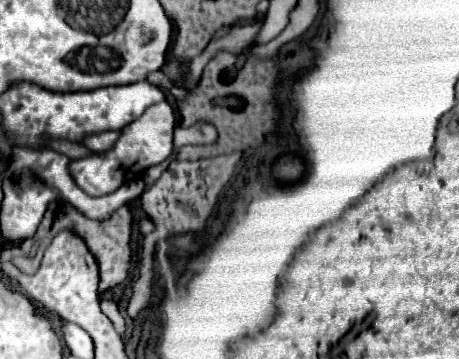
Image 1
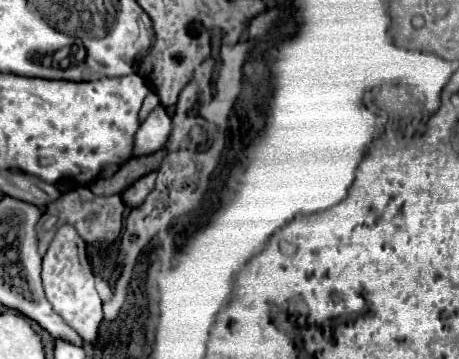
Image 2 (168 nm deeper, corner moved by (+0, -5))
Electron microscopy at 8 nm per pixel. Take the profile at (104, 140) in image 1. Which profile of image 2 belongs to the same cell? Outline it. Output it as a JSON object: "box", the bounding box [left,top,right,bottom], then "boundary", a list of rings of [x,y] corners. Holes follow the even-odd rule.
{"box":[139,92,159,123],"boundary":[[[152,92],[152,94],[148,95],[143,104],[142,107],[140,109],[139,112],[139,118],[140,118],[140,122],[142,123],[147,116],[150,114],[150,112],[159,104],[159,99],[157,97],[156,94],[154,94],[154,92]]]}

